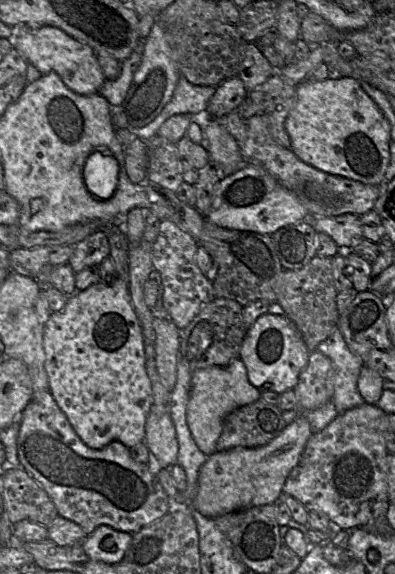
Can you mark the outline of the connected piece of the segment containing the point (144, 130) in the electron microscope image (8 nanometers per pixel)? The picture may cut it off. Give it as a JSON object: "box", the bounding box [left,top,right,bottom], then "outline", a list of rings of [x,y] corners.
{"box":[129,74,216,142],"outline":[[[181,74],[171,100],[161,113],[148,125],[129,131],[147,142],[157,134],[161,125],[171,116],[189,114],[198,120],[206,113],[208,102],[215,91],[216,87],[213,86],[193,85]]]}

